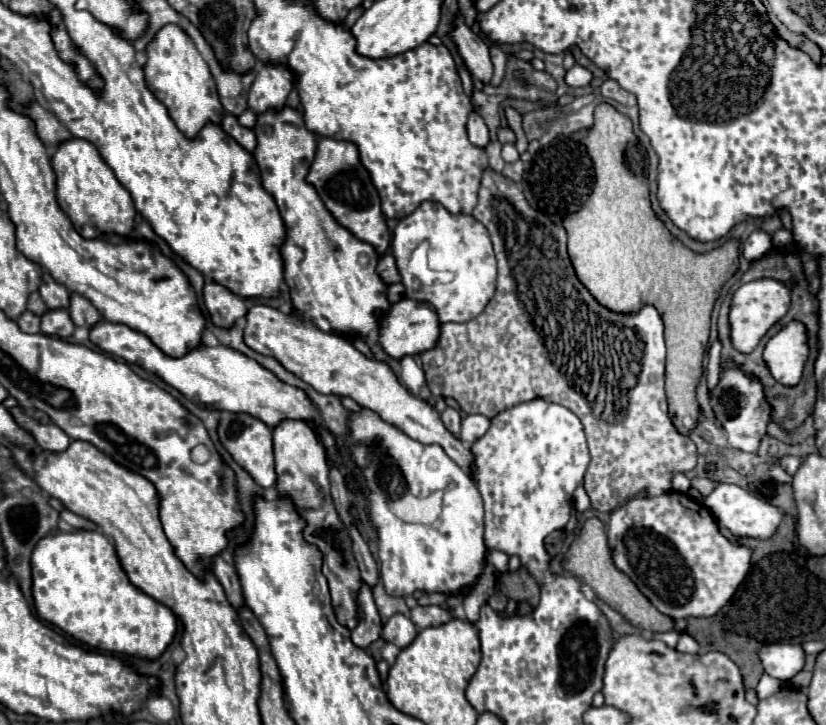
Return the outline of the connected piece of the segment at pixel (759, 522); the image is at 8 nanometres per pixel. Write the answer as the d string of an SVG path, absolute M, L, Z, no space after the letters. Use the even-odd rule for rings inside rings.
M718 484L710 496L704 498L704 504L712 510L718 518L720 526L726 526L732 534L738 536L752 536L752 538L766 538L772 536L782 520L782 512L768 504L768 501L759 494L740 488L736 484Z

